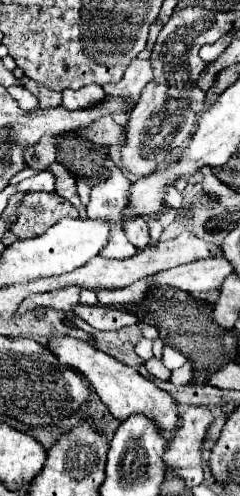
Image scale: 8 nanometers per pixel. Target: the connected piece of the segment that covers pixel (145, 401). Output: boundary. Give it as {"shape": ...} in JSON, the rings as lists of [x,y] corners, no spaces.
{"shape":[[[51,336],[47,342],[47,348],[51,350],[51,354],[55,354],[55,358],[63,366],[85,376],[89,386],[99,394],[101,402],[109,408],[109,412],[117,420],[123,420],[135,412],[141,412],[159,426],[159,432],[163,434],[165,440],[171,440],[171,434],[175,434],[175,426],[179,424],[177,402],[171,398],[171,394],[159,390],[157,386],[153,386],[151,380],[143,378],[135,368],[117,362],[113,356],[107,356],[105,352],[99,352],[85,340],[77,340],[71,336]]]}

